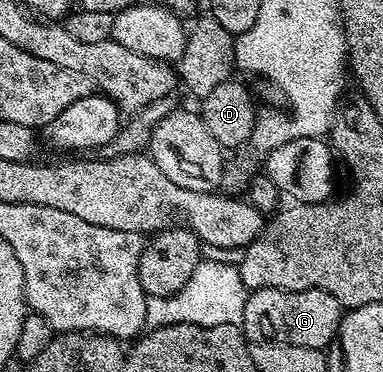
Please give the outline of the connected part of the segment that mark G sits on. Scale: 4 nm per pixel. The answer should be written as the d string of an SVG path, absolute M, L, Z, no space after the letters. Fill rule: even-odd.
M256 287L248 296L239 326L249 344L281 343L324 349L339 335L345 314L345 308L322 289Z

